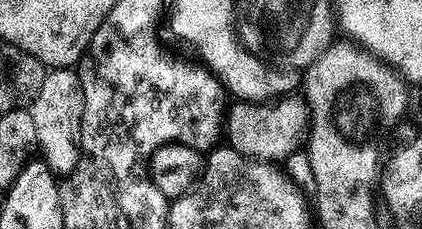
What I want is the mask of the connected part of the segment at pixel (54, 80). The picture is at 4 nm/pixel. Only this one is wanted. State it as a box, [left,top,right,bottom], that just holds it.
[29,69,83,176]

